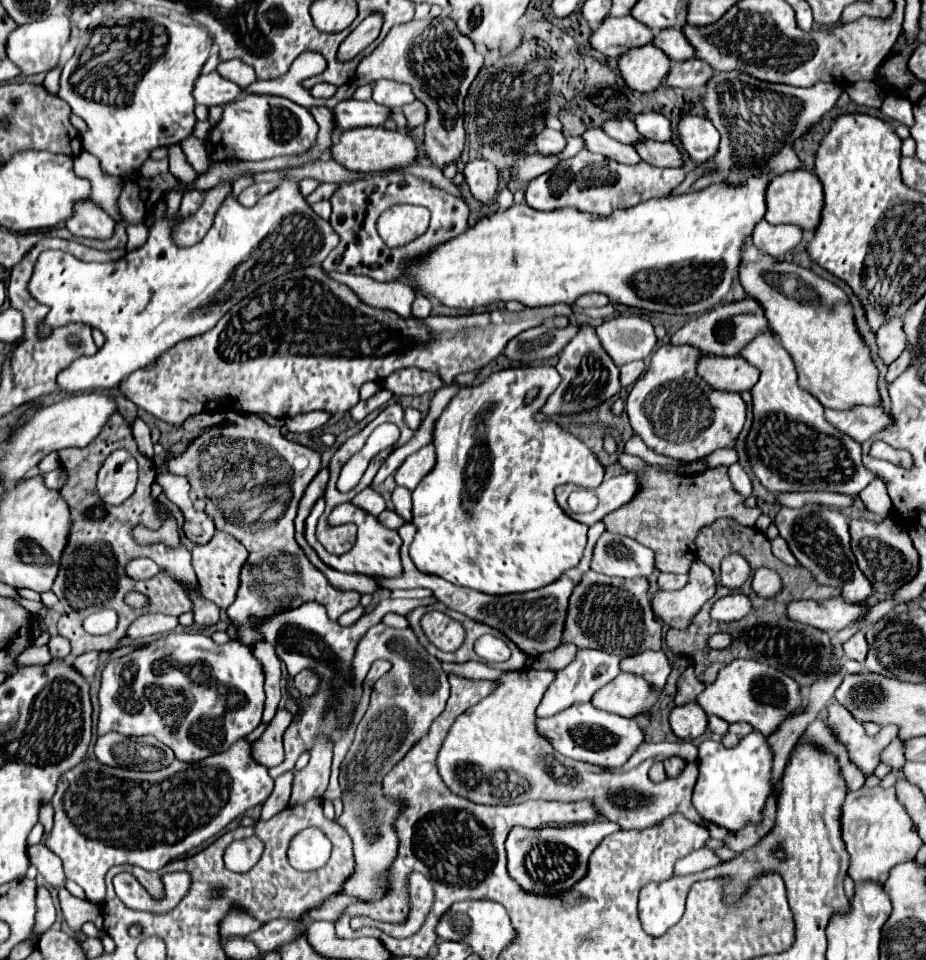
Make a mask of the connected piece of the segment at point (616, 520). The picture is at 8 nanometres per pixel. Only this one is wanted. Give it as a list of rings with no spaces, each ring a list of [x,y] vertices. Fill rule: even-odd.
[[[714,467],[702,475],[676,475],[662,469],[646,469],[640,475],[644,481],[644,489],[640,489],[640,497],[604,517],[606,530],[620,535],[630,535],[638,539],[642,545],[650,545],[655,553],[656,569],[664,573],[687,574],[690,566],[696,561],[696,535],[702,527],[712,525],[720,517],[736,519],[740,525],[754,527],[756,519],[762,515],[758,507],[750,509],[744,505],[746,497],[734,491],[728,467]],[[642,513],[656,513],[660,517],[660,525],[648,527],[642,519]]]

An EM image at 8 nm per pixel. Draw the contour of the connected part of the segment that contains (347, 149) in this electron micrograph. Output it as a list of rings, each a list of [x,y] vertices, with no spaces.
[[[368,127],[368,129],[350,129],[340,135],[340,141],[332,147],[332,157],[348,171],[356,173],[380,173],[380,171],[398,171],[416,163],[418,151],[414,139],[404,131],[386,131],[384,127]]]

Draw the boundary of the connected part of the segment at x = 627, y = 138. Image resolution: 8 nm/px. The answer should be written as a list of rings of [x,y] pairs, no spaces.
[[[624,115],[624,117],[614,117],[614,119],[610,119],[610,121],[606,121],[604,125],[602,125],[602,129],[610,135],[610,137],[614,137],[614,139],[618,139],[620,143],[628,143],[628,145],[636,145],[636,143],[640,143],[644,137],[640,135],[640,131],[636,129],[636,125]]]

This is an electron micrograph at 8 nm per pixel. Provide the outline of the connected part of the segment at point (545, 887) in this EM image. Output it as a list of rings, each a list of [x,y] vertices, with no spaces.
[[[594,821],[588,825],[568,825],[568,827],[544,827],[544,829],[524,829],[516,827],[508,833],[506,853],[508,853],[508,875],[514,883],[534,895],[558,895],[572,889],[588,871],[588,857],[596,845],[610,833],[620,831],[620,825],[612,821]]]

